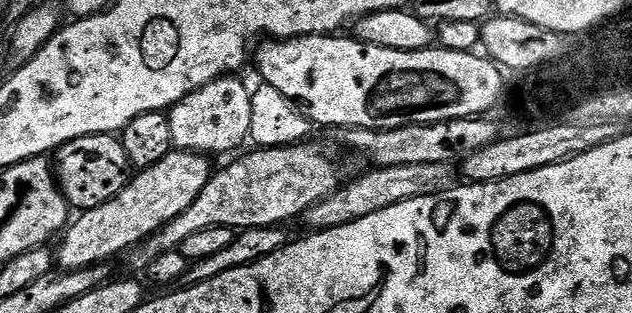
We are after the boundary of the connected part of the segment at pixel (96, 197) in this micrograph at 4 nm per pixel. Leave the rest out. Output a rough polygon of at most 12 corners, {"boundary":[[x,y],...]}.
{"boundary":[[115,134],[57,149],[55,178],[72,209],[109,202],[133,179]]}

